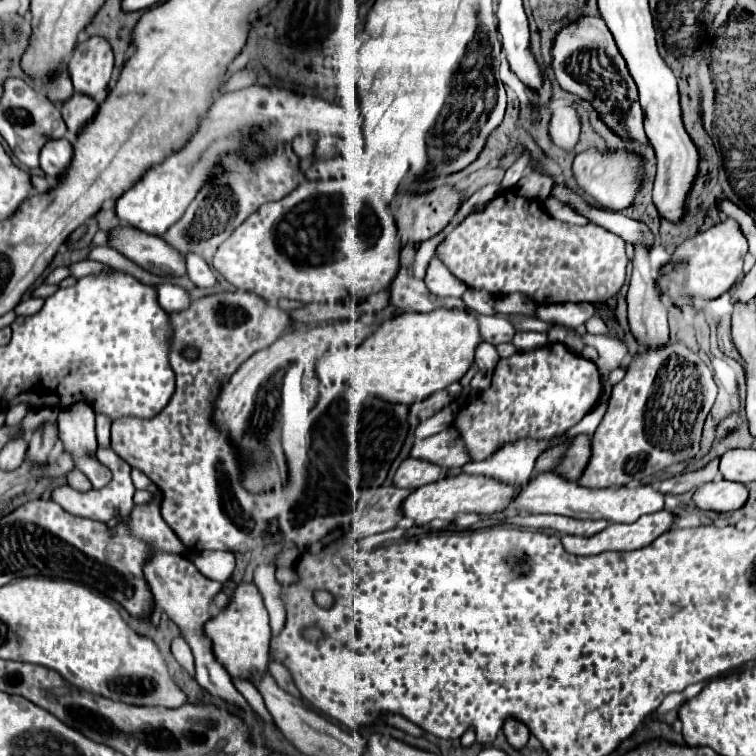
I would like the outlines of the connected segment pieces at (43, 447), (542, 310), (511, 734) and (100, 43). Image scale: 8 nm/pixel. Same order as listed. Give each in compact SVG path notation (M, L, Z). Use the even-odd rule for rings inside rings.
M44 423L30 437L28 457L34 459L34 461L38 461L38 463L44 463L46 457L48 457L48 453L56 445L56 441L58 441L58 427L54 423Z
M558 303L558 305L540 305L538 319L558 321L568 327L580 327L594 315L592 303Z
M508 719L508 721L504 723L504 735L508 737L508 743L510 743L516 751L520 751L522 747L526 747L526 743L528 743L528 739L530 739L528 727L526 727L524 723L516 721L516 719Z
M96 35L78 43L68 63L74 91L90 97L100 97L108 87L112 67L114 67L114 53L104 37Z

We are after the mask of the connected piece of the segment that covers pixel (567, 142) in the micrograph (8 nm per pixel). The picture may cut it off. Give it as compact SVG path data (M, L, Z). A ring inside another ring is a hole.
M560 105L552 113L550 121L552 141L558 143L560 147L574 147L578 141L578 131L580 131L578 111L572 105Z

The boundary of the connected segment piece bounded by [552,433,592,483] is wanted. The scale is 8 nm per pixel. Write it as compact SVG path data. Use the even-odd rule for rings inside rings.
M586 433L576 435L570 441L570 445L566 447L562 461L552 471L564 479L576 483L582 477L584 469L588 467L590 455L592 455L592 435L586 435Z

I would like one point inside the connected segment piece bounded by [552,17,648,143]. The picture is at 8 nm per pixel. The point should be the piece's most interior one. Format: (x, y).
(587, 62)

